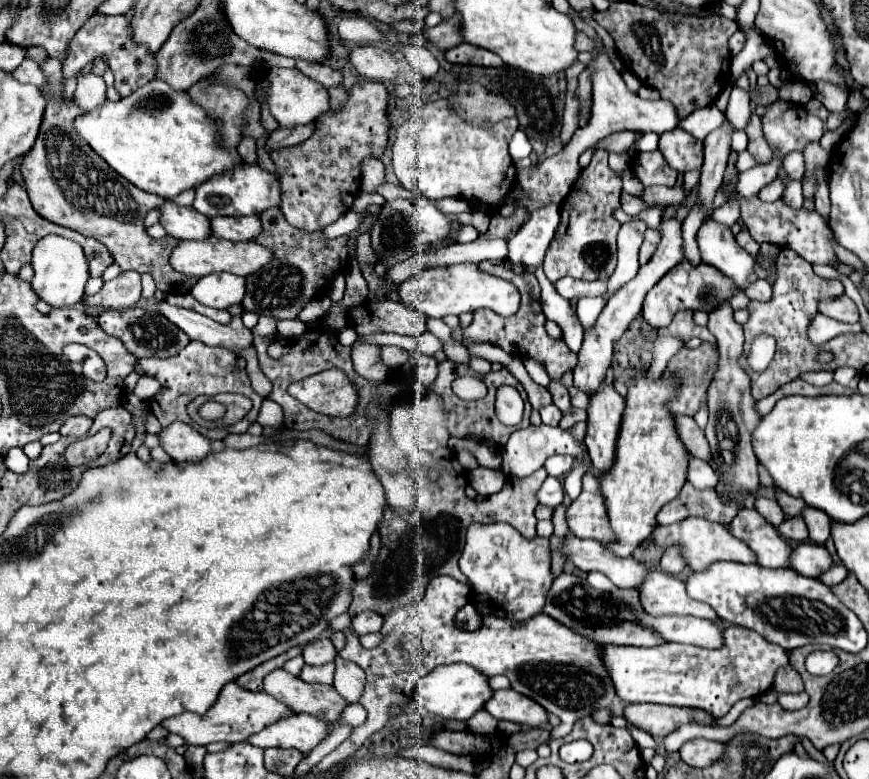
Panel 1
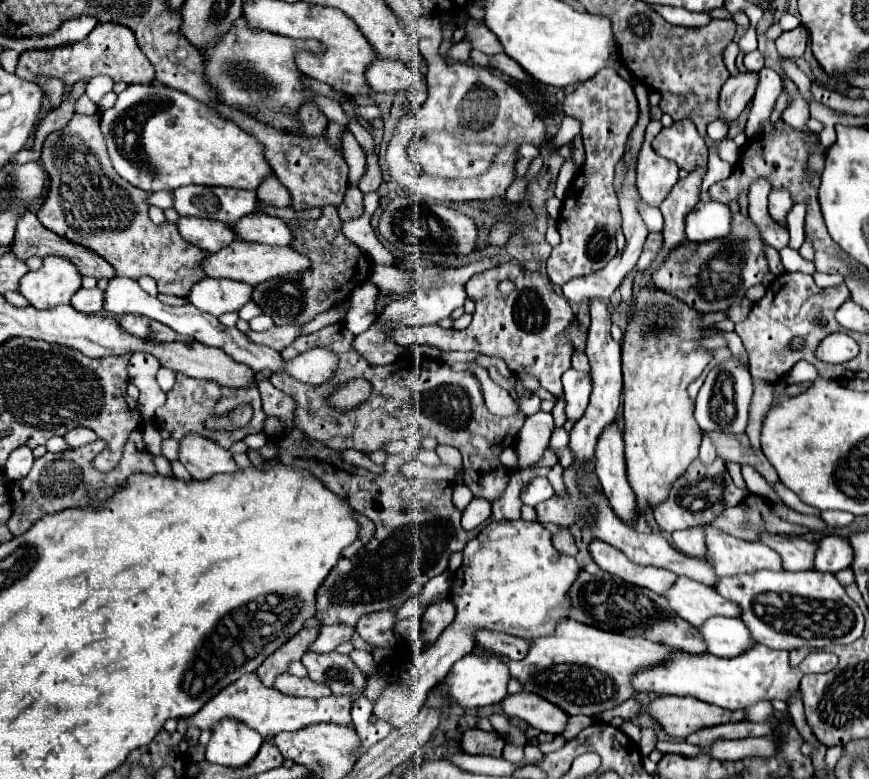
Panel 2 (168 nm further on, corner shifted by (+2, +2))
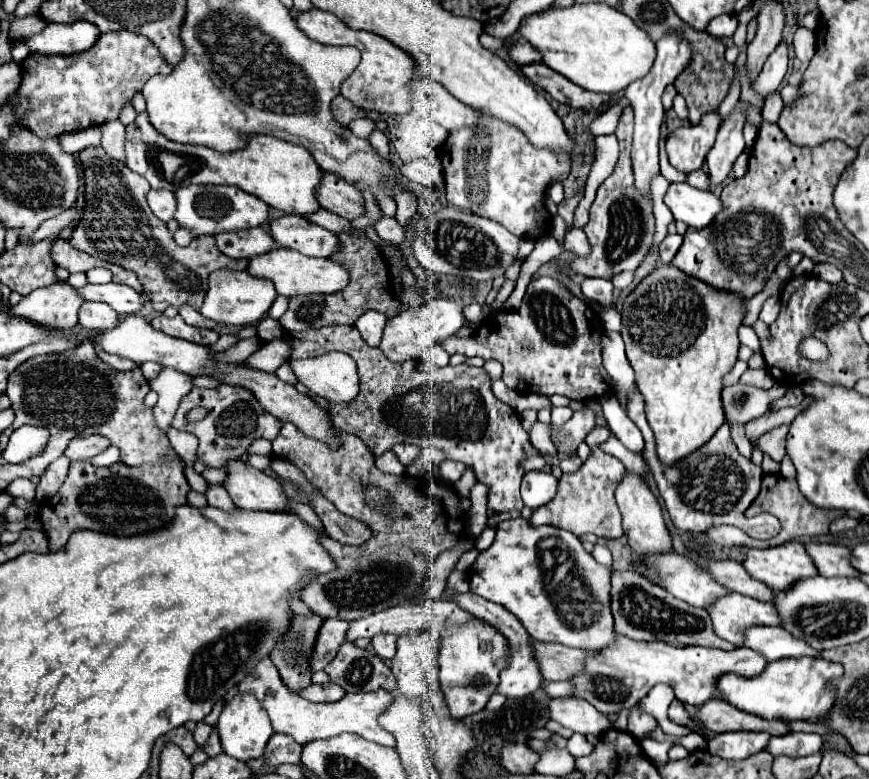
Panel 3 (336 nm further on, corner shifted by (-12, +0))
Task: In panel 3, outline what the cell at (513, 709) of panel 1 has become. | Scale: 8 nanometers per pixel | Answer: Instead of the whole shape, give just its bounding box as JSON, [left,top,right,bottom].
[549,697,611,735]

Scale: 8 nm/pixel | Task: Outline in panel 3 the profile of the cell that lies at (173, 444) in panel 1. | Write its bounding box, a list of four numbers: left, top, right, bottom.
[223,459,293,511]

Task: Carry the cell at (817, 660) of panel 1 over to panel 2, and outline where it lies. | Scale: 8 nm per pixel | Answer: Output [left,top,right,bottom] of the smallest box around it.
[633,645,837,709]

